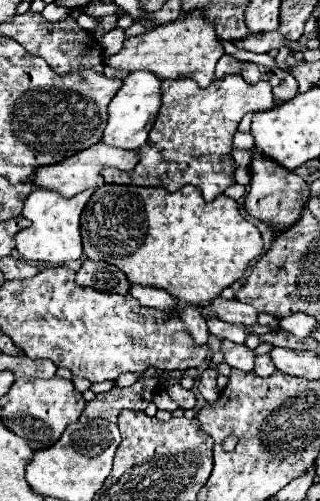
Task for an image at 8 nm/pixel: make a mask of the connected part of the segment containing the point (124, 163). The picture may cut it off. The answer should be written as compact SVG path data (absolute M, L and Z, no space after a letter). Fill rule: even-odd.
M102 142L86 148L86 150L80 150L76 152L74 156L58 162L58 164L52 164L52 166L44 166L44 168L38 168L34 172L34 186L38 188L48 188L48 190L56 190L60 192L64 198L70 198L70 196L76 196L78 192L86 190L86 188L98 188L104 184L104 178L102 178L102 168L104 166L114 166L118 170L132 170L134 166L138 164L138 154L136 152L126 152L126 150L120 150L120 148L112 148L112 146L106 146Z

